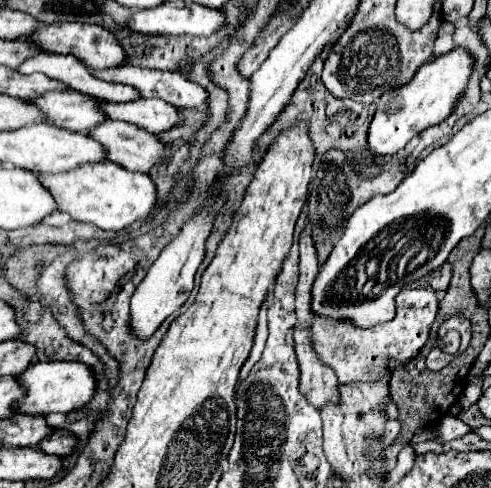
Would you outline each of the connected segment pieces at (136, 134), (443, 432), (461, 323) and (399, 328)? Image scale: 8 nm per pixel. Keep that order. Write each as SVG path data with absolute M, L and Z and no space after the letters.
M105 120L85 134L103 146L107 162L115 162L125 170L147 172L163 158L165 146L155 134L141 132L141 128L135 128L133 124Z
M445 416L437 426L437 432L439 432L439 440L443 444L449 444L453 438L461 438L467 432L471 432L471 428L465 426L465 422L461 422L457 416Z
M451 316L449 320L445 320L441 324L441 328L439 328L439 334L445 334L449 328L459 330L461 332L461 338L469 338L469 322L463 316Z
M403 290L397 296L397 316L371 330L357 330L351 324L323 324L315 318L311 324L313 352L323 364L335 370L339 384L351 382L377 382L383 376L391 376L397 366L413 360L429 340L429 330L437 314L435 290Z

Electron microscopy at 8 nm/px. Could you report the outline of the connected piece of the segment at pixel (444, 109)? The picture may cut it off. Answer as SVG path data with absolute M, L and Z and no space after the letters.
M455 48L449 54L427 62L423 68L415 72L415 76L407 84L387 90L377 100L377 110L367 130L369 152L375 158L393 156L399 150L403 150L413 136L417 136L429 126L443 122L451 114L461 92L465 90L469 76L471 76L471 56L463 48Z

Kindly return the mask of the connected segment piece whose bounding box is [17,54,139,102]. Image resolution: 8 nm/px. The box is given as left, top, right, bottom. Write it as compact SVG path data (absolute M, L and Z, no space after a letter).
M37 54L29 60L25 60L17 72L21 74L33 74L41 72L49 76L51 80L57 80L65 84L67 88L93 96L105 102L123 102L123 100L133 100L139 98L139 92L135 94L133 88L127 88L125 84L107 84L103 80L95 80L91 76L91 70L83 68L79 60L71 60L71 56L51 56L51 54Z

